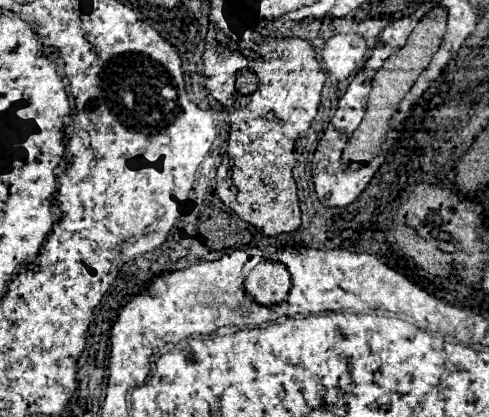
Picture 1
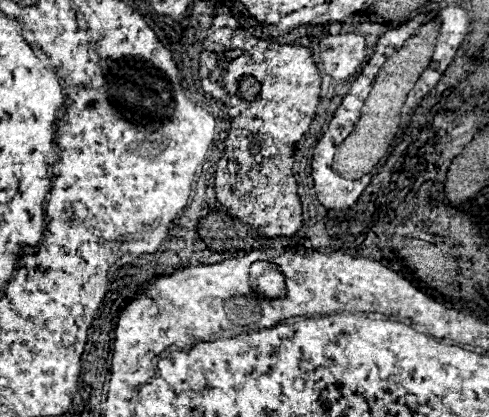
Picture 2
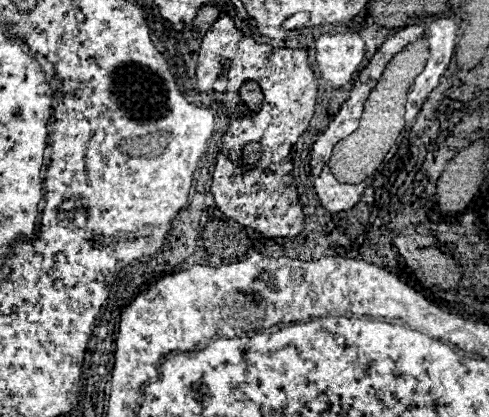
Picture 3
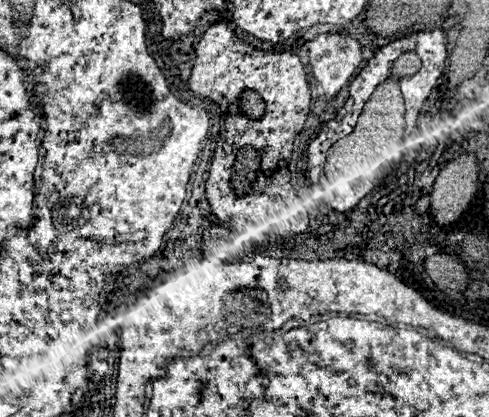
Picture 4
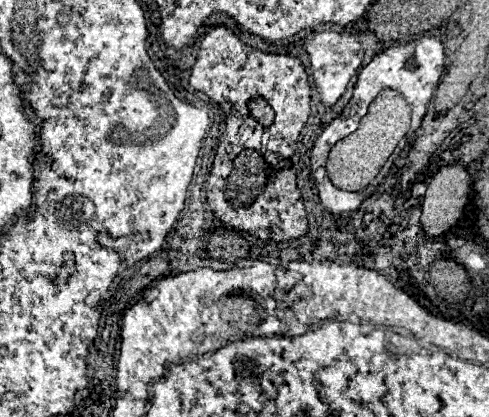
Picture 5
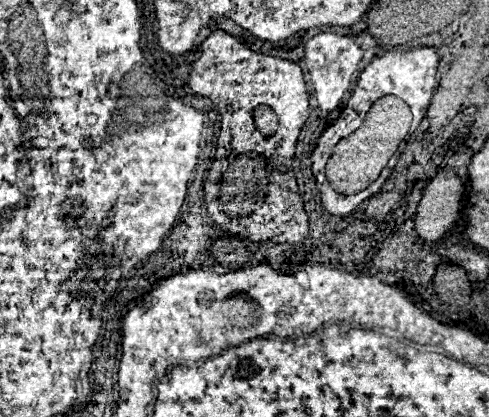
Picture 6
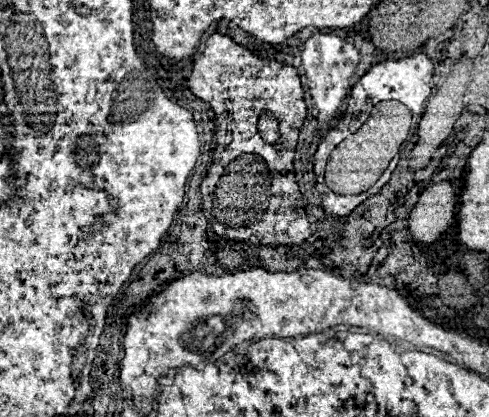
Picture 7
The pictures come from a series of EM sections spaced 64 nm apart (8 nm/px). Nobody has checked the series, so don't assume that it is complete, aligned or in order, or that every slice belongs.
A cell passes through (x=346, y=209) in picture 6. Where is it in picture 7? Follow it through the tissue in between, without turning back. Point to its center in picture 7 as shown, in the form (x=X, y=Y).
(x=338, y=205)

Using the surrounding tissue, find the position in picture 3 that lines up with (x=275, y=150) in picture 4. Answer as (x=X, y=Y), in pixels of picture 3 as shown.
(x=278, y=148)

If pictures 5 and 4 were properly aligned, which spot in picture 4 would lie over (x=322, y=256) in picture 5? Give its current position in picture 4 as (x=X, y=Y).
(x=325, y=254)

